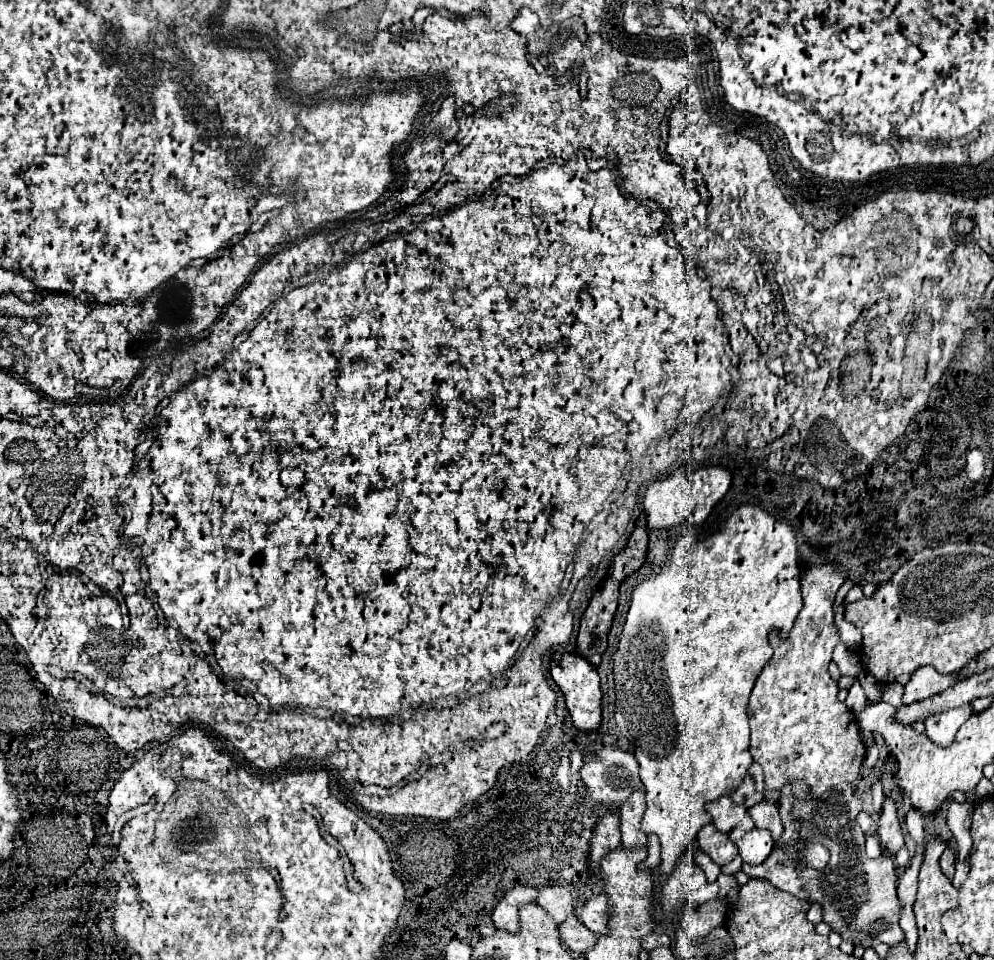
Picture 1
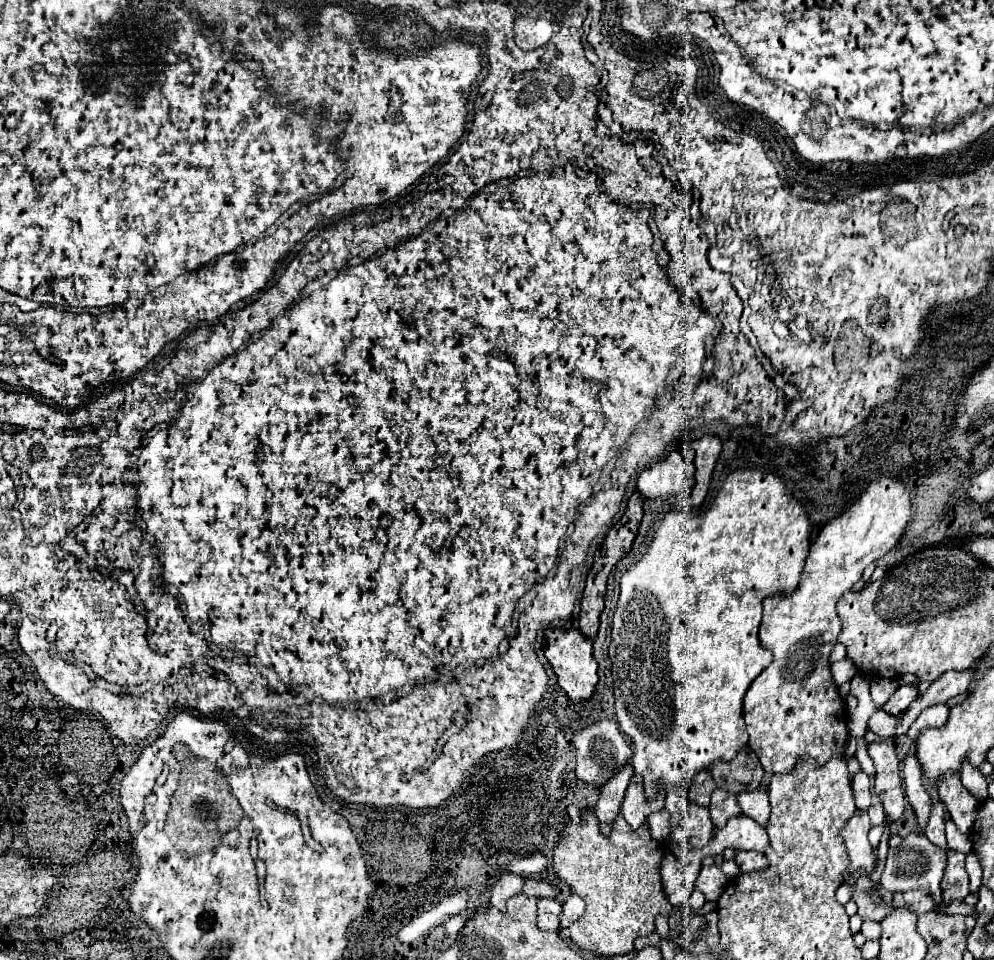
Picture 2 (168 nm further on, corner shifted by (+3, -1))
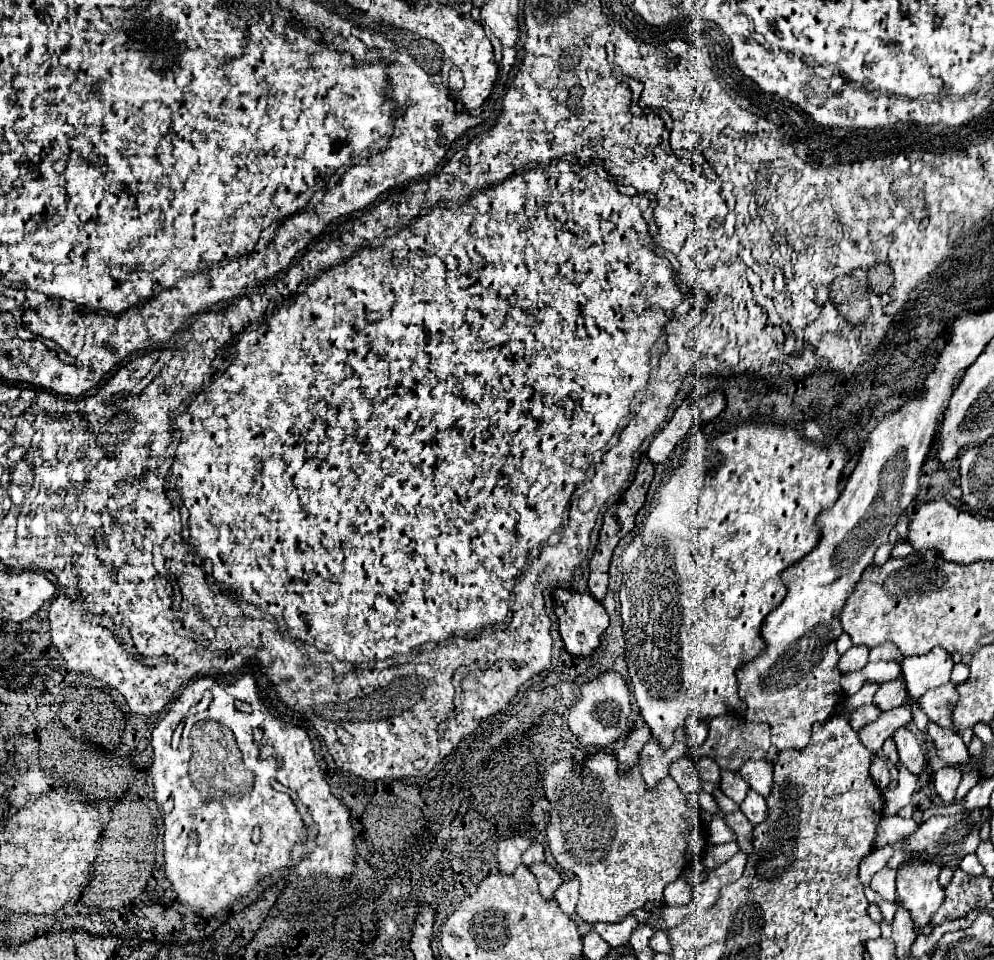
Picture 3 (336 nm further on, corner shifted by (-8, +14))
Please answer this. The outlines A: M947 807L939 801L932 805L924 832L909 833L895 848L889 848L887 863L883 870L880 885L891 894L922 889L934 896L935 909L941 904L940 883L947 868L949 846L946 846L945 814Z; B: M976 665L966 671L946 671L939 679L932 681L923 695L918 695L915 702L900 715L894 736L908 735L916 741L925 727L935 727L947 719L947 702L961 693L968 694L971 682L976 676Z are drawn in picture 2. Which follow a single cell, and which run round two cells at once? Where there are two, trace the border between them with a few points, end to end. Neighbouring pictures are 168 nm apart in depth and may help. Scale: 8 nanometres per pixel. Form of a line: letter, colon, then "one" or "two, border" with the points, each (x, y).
A: two, border (924, 832), (935, 845), (941, 848), (945, 846)
B: two, border (945, 704), (935, 704), (926, 708), (908, 727), (907, 733)

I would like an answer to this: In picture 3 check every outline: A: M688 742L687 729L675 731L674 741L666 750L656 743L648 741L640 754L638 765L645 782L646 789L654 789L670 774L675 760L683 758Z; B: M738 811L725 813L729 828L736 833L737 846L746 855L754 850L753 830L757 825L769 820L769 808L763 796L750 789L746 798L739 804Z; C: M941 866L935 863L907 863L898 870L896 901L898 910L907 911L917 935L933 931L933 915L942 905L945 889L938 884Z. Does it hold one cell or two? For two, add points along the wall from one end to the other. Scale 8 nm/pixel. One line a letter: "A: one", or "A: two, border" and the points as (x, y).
A: one
B: two, border (739, 808), (746, 818), (754, 827)
C: one

